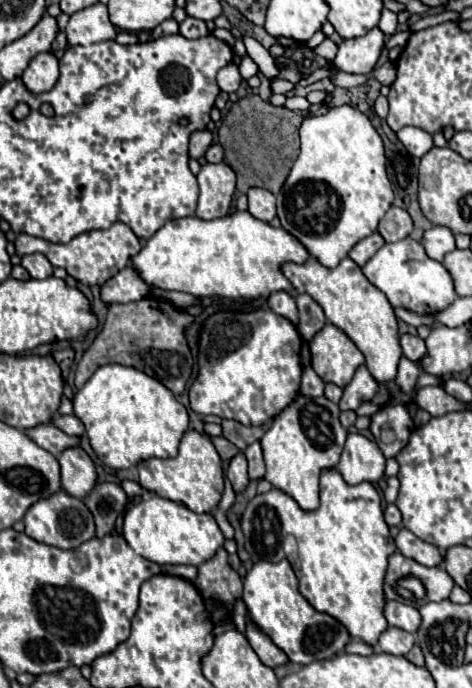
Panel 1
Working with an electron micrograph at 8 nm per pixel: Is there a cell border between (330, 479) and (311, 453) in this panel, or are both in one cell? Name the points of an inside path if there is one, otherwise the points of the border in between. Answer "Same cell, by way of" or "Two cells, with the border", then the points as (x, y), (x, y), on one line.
Two cells, with the border (308, 512), (315, 511), (320, 506), (321, 474), (325, 470), (336, 469)

